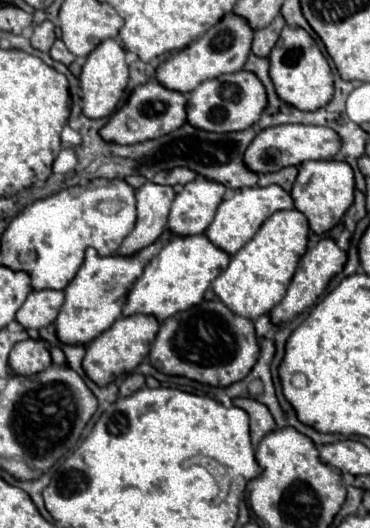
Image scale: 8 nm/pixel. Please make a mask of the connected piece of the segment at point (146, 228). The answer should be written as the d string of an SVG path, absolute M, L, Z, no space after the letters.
M144 182L136 190L138 220L134 230L124 238L118 254L132 256L134 252L152 244L164 232L174 196L176 194L172 186L162 186L154 182Z

